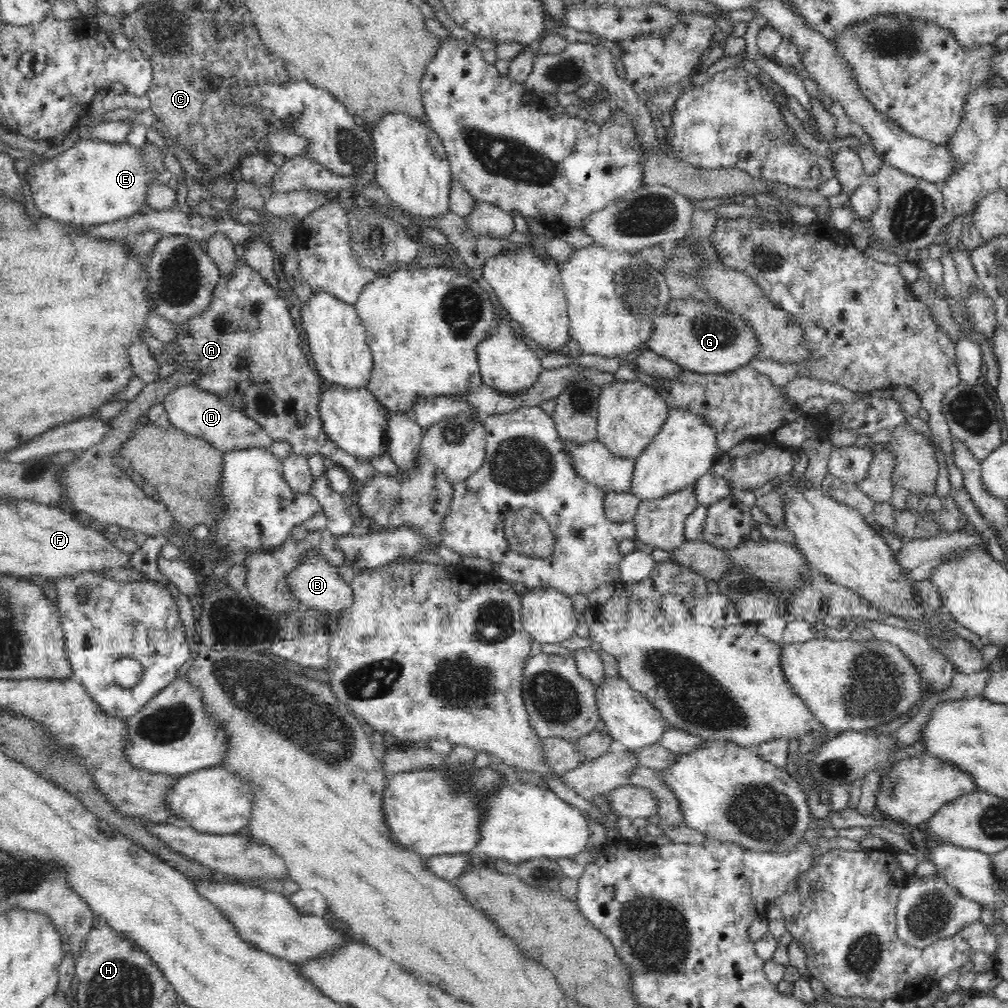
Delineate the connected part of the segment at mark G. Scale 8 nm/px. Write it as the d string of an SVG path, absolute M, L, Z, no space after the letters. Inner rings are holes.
M709 298L706 301L671 300L666 314L656 320L648 349L696 373L722 374L748 366L754 358L760 359L762 343L748 317L728 312Z

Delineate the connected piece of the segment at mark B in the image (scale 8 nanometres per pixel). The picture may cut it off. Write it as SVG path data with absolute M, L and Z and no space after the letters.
M315 549L300 558L298 565L286 577L292 595L302 601L302 606L322 610L328 613L344 614L354 604L354 591L349 582L342 579L338 567L328 564Z

